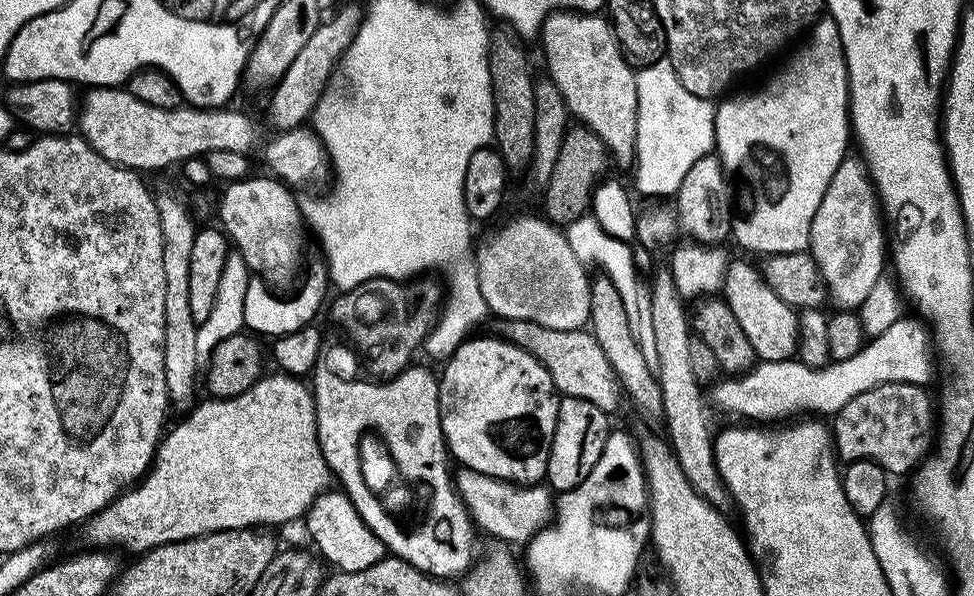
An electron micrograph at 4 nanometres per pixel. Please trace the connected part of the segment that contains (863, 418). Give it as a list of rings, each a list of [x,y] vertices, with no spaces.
[[[890,382],[850,398],[831,421],[832,440],[840,451],[839,459],[873,460],[883,466],[885,473],[907,477],[923,459],[928,434],[934,428],[934,400],[928,397],[928,390],[919,384]]]

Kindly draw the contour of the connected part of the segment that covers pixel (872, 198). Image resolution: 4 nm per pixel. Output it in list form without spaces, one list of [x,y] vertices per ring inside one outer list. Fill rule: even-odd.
[[[845,155],[838,170],[834,170],[834,178],[830,178],[826,194],[822,194],[822,202],[812,219],[807,247],[824,279],[827,295],[844,310],[859,309],[866,294],[870,294],[885,275],[884,264],[886,268],[886,224],[880,221],[882,208],[876,187],[872,185],[863,159],[853,156]]]

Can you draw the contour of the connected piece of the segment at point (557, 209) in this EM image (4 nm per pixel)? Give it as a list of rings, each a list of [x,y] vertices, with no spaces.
[[[583,126],[569,127],[562,138],[562,150],[558,150],[558,162],[554,162],[554,170],[550,170],[550,182],[542,190],[543,215],[548,223],[571,226],[585,215],[590,208],[593,189],[605,179],[608,164],[610,157],[596,134]]]

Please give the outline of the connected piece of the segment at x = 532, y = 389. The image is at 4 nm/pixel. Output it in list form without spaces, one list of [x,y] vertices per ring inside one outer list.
[[[499,335],[492,336],[476,336],[467,338],[461,342],[454,350],[454,354],[447,357],[443,361],[444,373],[439,373],[440,381],[440,416],[441,430],[444,432],[444,443],[447,451],[450,453],[451,459],[457,465],[474,470],[483,476],[489,476],[495,480],[508,480],[511,484],[535,484],[543,481],[548,474],[548,455],[550,454],[550,446],[552,445],[552,435],[554,434],[554,426],[556,425],[556,415],[558,414],[558,406],[560,401],[554,382],[550,378],[550,374],[546,370],[546,366],[542,366],[542,362],[538,362],[526,350],[522,350],[517,344],[510,343],[509,340],[501,338]]]

